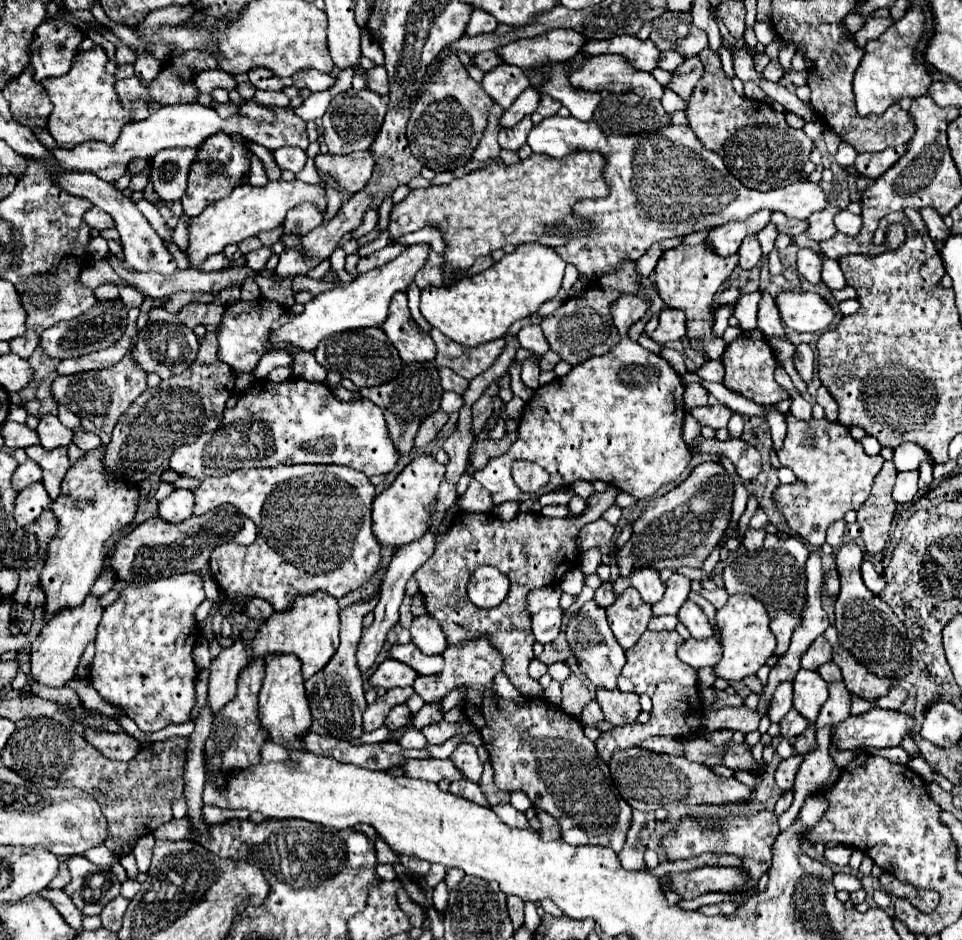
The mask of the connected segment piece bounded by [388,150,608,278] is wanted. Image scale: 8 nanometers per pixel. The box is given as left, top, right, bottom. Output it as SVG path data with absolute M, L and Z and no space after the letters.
M576 150L560 160L532 154L512 166L494 162L462 178L454 178L446 186L410 190L410 194L392 208L388 226L390 238L420 230L426 224L444 230L444 270L448 278L452 278L454 270L470 268L478 256L486 256L504 244L538 242L550 248L562 246L568 238L588 234L592 224L574 216L574 204L582 198L608 196L604 166L606 160L600 152Z

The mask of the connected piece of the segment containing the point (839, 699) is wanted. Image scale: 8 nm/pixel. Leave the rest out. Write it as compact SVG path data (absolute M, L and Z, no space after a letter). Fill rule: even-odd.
M834 682L830 684L830 696L820 710L816 728L824 728L824 726L832 728L842 720L846 720L848 716L850 716L850 692L846 690L844 682Z

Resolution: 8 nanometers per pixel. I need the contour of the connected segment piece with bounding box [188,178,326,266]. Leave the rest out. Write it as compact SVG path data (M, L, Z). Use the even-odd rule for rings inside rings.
M270 180L266 186L252 186L252 184L240 184L232 190L230 196L224 200L218 200L216 204L210 204L200 216L192 220L188 226L190 230L190 248L188 248L188 260L192 266L198 266L206 256L218 254L224 250L226 244L238 244L258 232L274 230L278 228L286 212L302 202L314 204L320 212L326 210L326 190L322 184L306 184L302 180Z

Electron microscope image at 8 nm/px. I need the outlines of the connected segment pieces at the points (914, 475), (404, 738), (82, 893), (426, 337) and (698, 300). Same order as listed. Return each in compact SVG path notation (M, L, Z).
M916 470L914 472L900 472L896 478L896 484L894 484L894 490L892 490L894 500L900 504L912 502L916 492L918 492L918 472Z
M408 728L400 738L398 738L398 744L402 748L424 748L426 746L426 738L420 730L416 728Z
M70 856L66 860L70 870L70 884L64 892L86 916L96 916L104 906L120 894L120 880L110 868L92 864L84 856Z
M396 292L390 302L390 314L382 324L382 330L398 350L400 358L410 362L428 362L436 356L436 346L430 334L422 332L420 326L414 322L406 292Z
M704 242L700 246L680 244L676 248L666 250L654 270L654 282L656 282L660 298L664 300L666 306L678 308L686 314L686 326L688 326L686 336L690 338L692 346L702 356L708 356L710 360L720 358L726 348L724 340L714 338L714 334L712 334L712 322L714 322L712 302L714 302L714 296L716 296L720 284L732 274L732 270L736 266L738 266L738 254L722 258Z

